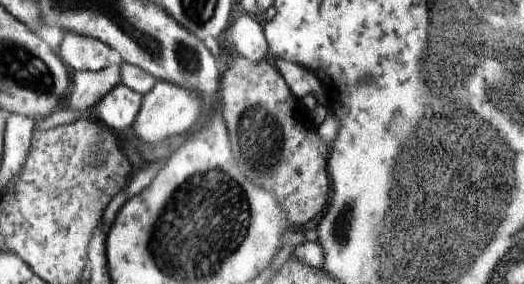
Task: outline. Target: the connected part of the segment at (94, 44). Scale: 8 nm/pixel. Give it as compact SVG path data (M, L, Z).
M65 31L63 41L57 47L56 52L71 72L98 72L106 66L109 50L107 45L96 38Z

